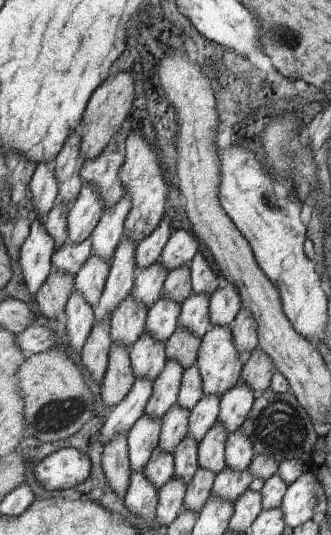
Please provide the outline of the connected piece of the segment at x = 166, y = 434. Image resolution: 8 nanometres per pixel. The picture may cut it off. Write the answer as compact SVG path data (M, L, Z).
M175 405L162 418L161 437L159 438L159 449L173 453L175 447L188 435L188 418L190 412Z

